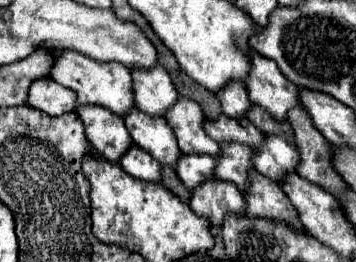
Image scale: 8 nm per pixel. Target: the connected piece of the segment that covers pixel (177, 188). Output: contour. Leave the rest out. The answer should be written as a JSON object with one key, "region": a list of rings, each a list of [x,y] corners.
{"region":[[[162,166],[162,184],[172,192],[176,194],[182,202],[190,202],[188,198],[188,188],[176,178],[176,172],[172,166]]]}

